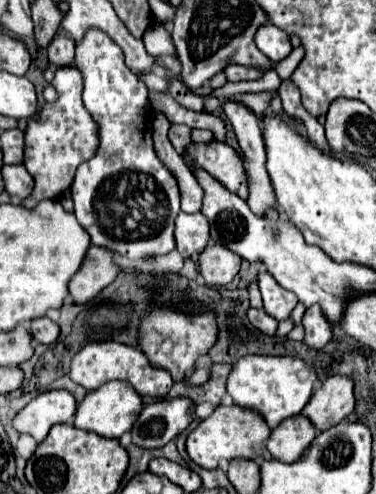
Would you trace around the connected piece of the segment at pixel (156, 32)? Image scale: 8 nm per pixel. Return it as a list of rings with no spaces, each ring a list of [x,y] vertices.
[[[153,24],[151,28],[147,28],[145,36],[143,36],[145,48],[151,56],[159,58],[159,56],[175,56],[175,46],[173,46],[173,38],[171,32],[163,26],[163,24]]]

